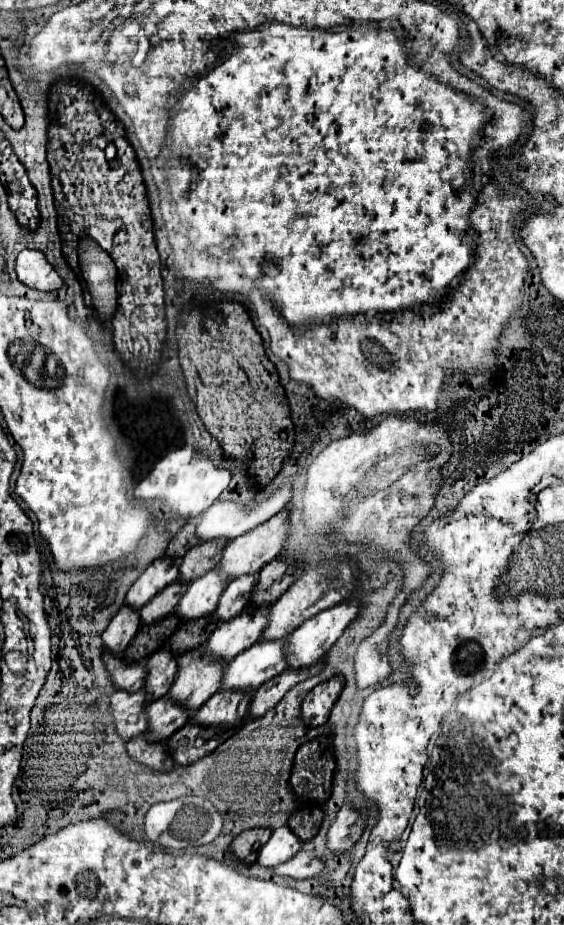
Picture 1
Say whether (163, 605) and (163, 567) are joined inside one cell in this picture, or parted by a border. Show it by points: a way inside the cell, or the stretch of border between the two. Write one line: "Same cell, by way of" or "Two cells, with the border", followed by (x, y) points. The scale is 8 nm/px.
Two cells, with the border (138, 611), (142, 606), (150, 602), (158, 592), (161, 592), (166, 586), (169, 586), (178, 579)

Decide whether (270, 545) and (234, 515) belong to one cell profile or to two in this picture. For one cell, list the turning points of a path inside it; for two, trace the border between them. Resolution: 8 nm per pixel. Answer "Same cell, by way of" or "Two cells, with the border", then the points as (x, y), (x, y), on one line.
Two cells, with the border (227, 543), (242, 537), (246, 532), (257, 528), (260, 524), (267, 522), (272, 516), (278, 514), (278, 512), (288, 508)

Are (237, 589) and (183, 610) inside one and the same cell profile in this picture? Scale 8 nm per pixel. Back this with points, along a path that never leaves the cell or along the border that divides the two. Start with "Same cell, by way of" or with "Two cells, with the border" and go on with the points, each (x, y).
Two cells, with the border (213, 614), (214, 610), (216, 609), (216, 606), (218, 605), (218, 600), (220, 599), (222, 592), (224, 592), (224, 590), (228, 587), (228, 583)

